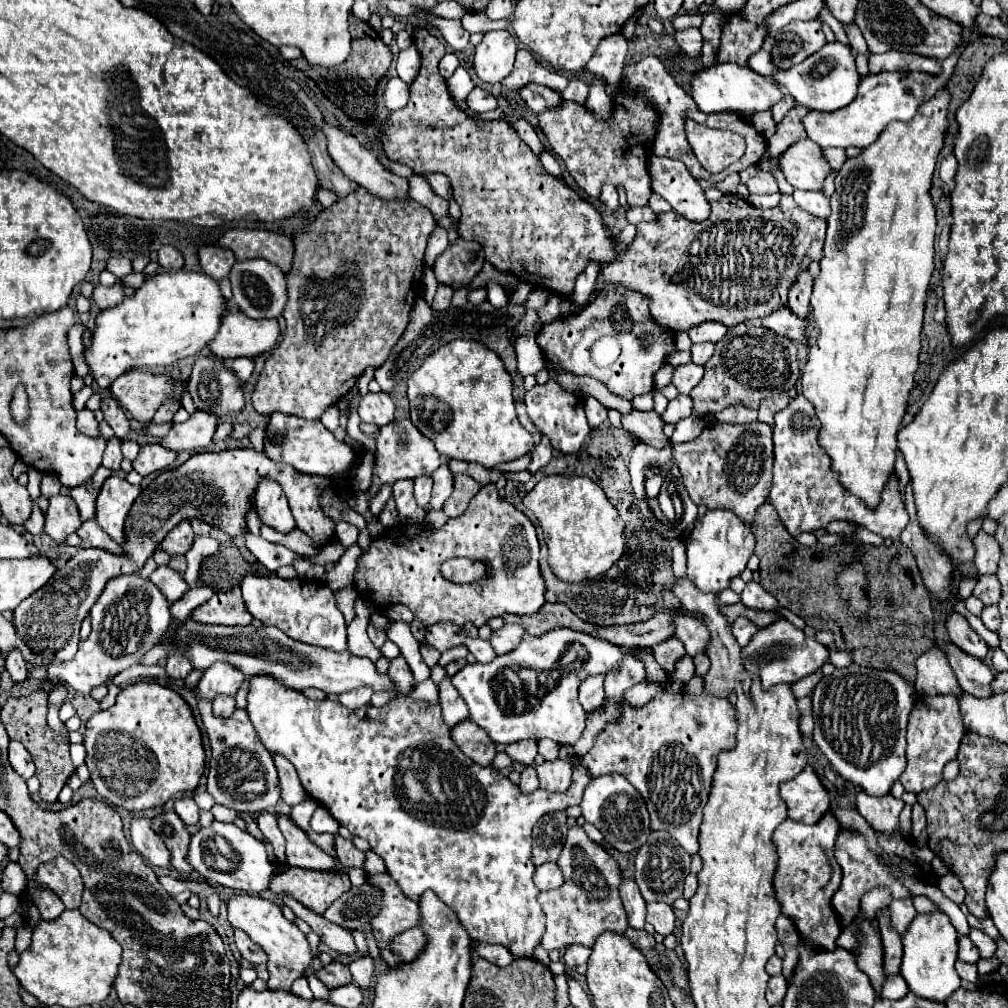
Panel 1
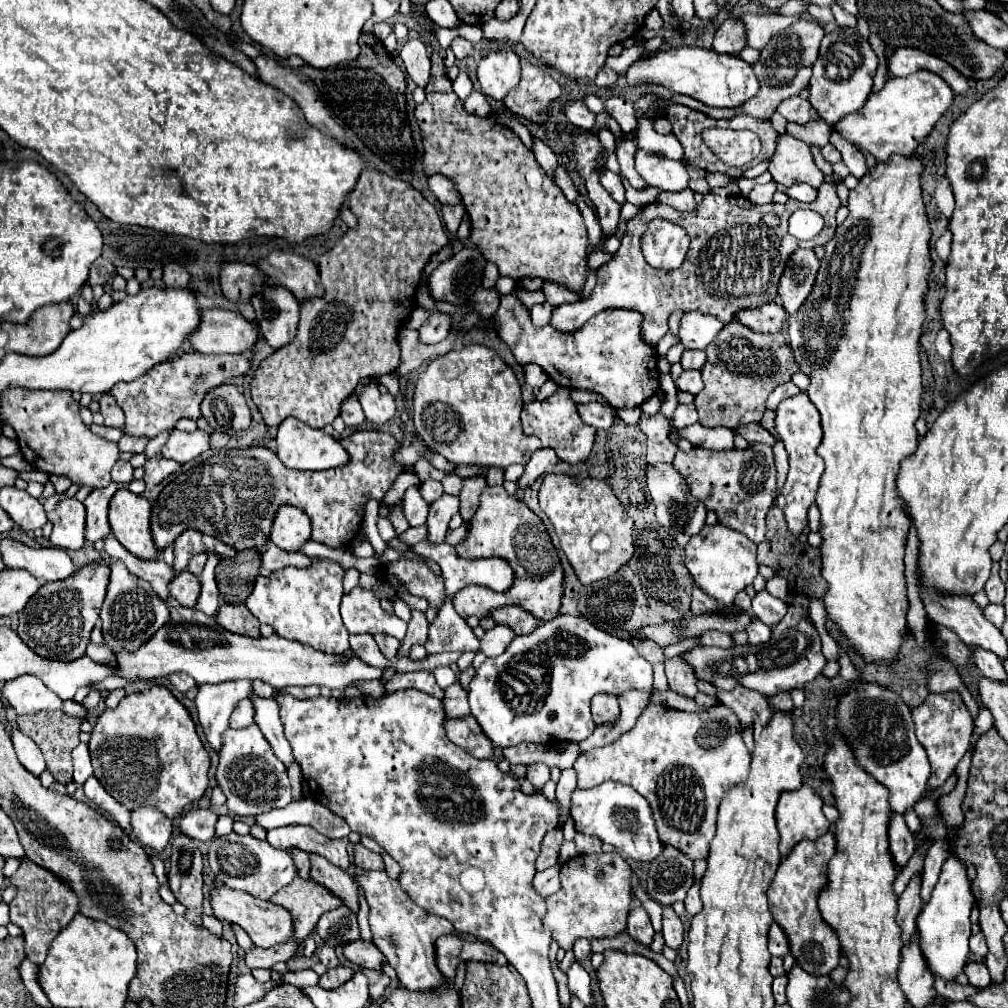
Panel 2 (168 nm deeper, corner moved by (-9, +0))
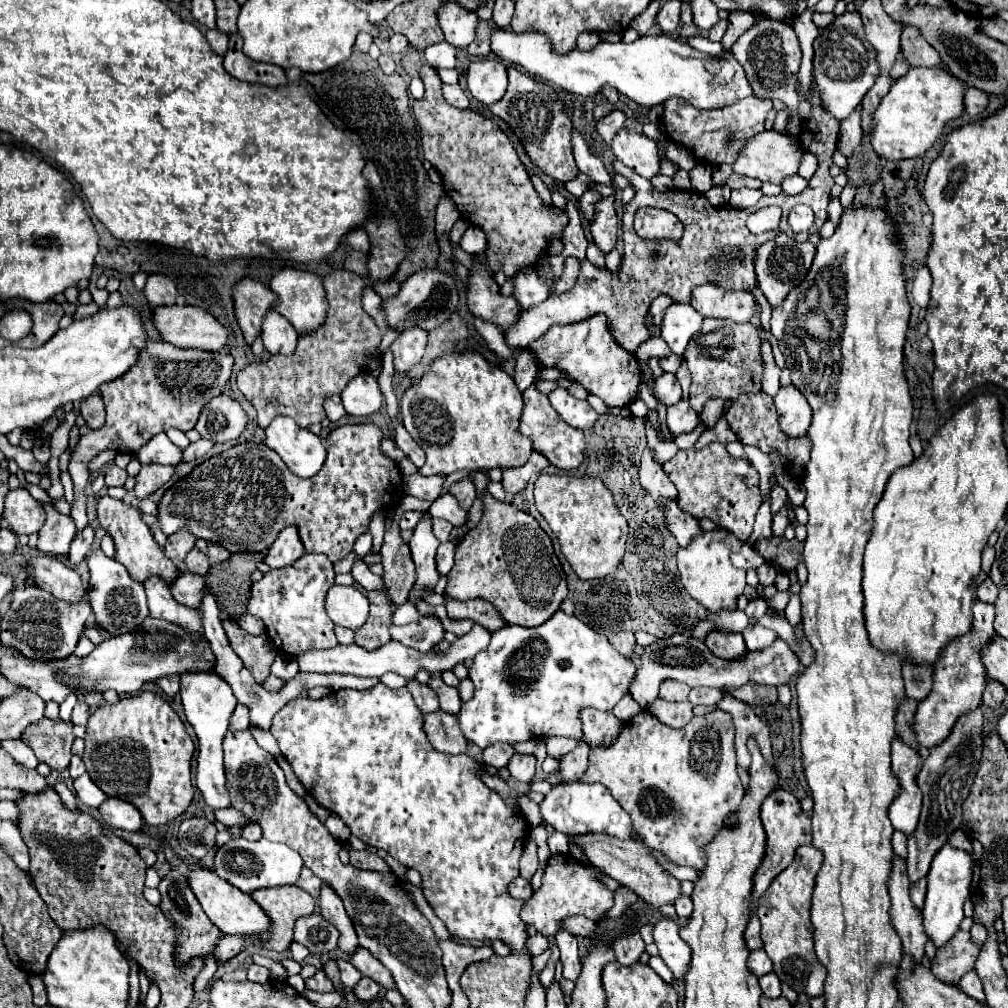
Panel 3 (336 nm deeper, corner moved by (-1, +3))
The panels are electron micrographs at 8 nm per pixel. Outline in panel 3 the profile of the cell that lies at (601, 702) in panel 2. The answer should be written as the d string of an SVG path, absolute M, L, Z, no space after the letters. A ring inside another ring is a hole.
M583 708L581 722L583 740L589 744L589 748L611 746L617 740L623 726L623 722L617 720L611 712L597 712L595 708Z

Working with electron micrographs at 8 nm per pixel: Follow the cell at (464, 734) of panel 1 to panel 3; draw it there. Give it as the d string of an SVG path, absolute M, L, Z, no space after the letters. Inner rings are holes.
M441 710L423 716L423 730L429 744L437 752L445 754L463 754L467 750L467 740L461 736L455 716L449 716Z

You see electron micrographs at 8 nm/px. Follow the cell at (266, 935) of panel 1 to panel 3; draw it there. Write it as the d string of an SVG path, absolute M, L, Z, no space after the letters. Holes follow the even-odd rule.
M193 868L187 874L187 882L195 894L195 898L199 900L203 912L207 914L207 918L223 932L237 932L237 934L257 934L261 932L261 928L269 928L269 918L265 916L265 912L261 912L259 904L251 898L251 894L241 892L239 888L235 888L233 884L229 884L225 878L219 878L213 870L209 868Z

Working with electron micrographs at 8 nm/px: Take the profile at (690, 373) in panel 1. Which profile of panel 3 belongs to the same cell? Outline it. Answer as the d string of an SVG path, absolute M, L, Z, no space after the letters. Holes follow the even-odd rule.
M661 374L659 378L655 378L653 396L665 406L677 404L681 400L681 386L679 386L675 374Z

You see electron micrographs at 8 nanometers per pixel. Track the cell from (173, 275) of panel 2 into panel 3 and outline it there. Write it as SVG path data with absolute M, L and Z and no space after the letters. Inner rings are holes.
M151 274L145 284L145 298L151 306L171 306L177 298L177 288L169 276Z

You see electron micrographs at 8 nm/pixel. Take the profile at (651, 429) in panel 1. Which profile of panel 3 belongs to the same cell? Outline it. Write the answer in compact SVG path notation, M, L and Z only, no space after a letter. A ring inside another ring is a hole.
M645 450L643 458L641 458L639 480L641 480L643 490L647 490L647 494L651 494L657 504L661 504L661 498L677 500L677 488L675 488L673 482L665 476L663 468L653 460L651 450Z

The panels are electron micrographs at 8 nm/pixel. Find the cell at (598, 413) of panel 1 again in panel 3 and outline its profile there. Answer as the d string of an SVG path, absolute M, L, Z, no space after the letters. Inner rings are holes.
M557 388L549 394L551 406L555 412L573 428L587 430L593 428L597 420L597 412L587 404L587 400L577 400L567 392L567 388Z

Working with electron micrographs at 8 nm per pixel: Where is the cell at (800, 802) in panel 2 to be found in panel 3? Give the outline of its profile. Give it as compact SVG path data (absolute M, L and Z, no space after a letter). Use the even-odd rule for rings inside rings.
M775 790L771 792L765 802L761 804L761 822L767 834L767 848L765 848L765 858L759 864L759 868L753 874L753 890L751 890L751 904L749 910L751 914L757 912L759 906L759 896L769 888L771 880L785 868L791 864L797 846L803 844L811 844L811 820L807 814L803 814L799 800L785 790Z

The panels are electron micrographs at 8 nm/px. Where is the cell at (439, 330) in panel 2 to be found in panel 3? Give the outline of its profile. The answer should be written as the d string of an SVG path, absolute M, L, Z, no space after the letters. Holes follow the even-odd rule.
M411 328L399 334L399 338L391 344L393 350L393 366L395 374L411 370L425 354L427 332L421 328Z

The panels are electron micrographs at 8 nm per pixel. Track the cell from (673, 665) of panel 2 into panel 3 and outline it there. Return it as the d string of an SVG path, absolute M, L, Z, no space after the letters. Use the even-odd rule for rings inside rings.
M665 682L661 684L661 698L667 702L685 702L689 696L689 686L687 684L677 684L677 682Z

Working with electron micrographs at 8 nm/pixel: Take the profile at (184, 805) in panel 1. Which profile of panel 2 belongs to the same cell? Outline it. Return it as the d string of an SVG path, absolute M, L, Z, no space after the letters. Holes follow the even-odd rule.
M191 809L181 815L181 831L191 839L209 841L215 835L217 815L211 809Z

